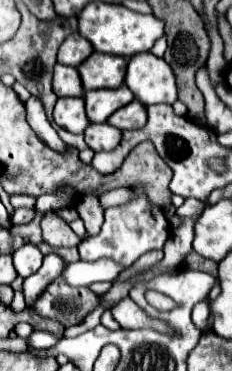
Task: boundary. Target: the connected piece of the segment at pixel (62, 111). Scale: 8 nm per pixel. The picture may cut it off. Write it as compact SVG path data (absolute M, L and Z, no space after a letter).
M62 97L54 109L54 121L62 129L70 133L84 133L90 125L84 113L84 99L82 97Z

